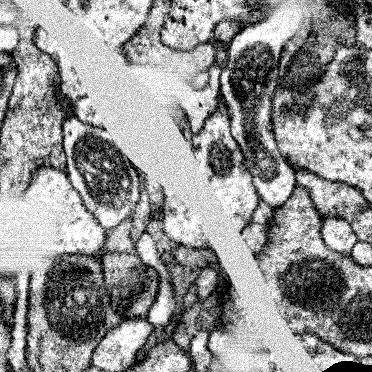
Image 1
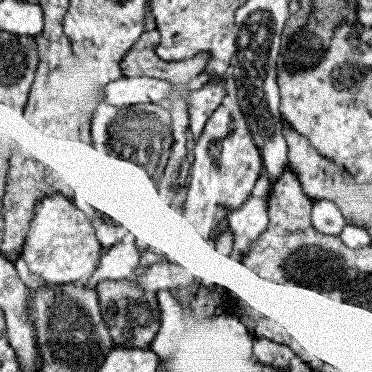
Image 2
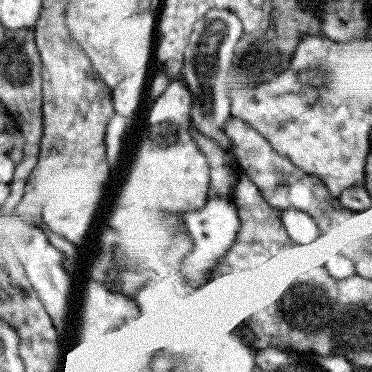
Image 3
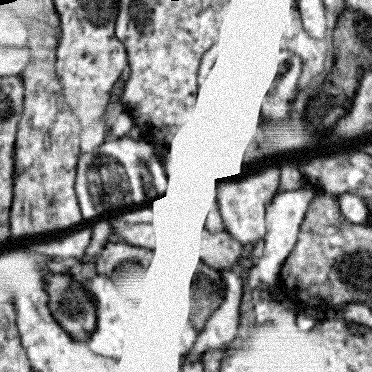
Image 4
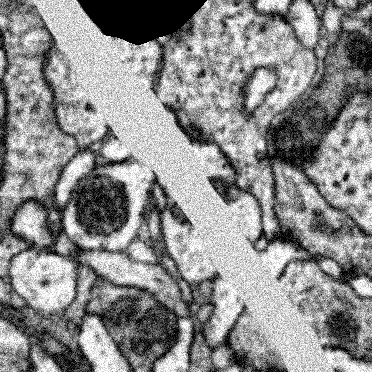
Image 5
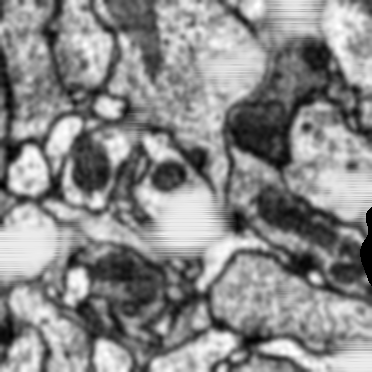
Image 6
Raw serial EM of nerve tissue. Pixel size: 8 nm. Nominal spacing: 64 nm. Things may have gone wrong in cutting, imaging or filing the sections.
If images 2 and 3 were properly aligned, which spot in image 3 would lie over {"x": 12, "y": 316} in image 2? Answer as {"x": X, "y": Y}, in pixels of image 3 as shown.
{"x": 35, "y": 271}

